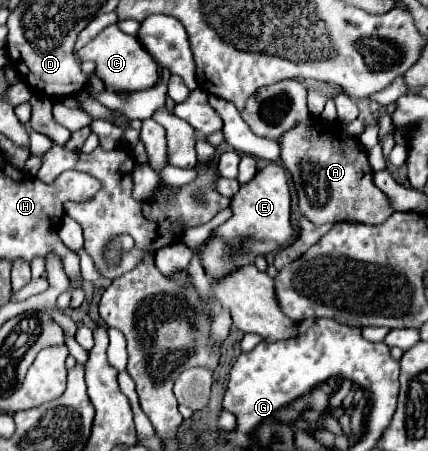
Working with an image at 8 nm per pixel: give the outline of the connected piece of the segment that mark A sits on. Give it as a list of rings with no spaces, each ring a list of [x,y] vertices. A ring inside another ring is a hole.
[[[311,118],[309,126],[297,126],[281,136],[281,160],[293,176],[299,210],[315,226],[335,222],[359,222],[377,226],[385,222],[395,208],[389,198],[373,184],[373,170],[367,154],[357,140],[351,140],[341,126],[325,124],[321,118]]]

